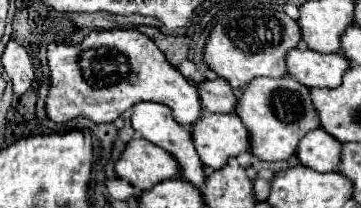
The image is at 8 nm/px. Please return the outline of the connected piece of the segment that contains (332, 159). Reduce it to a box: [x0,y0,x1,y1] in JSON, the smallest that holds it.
[298,130,342,172]

